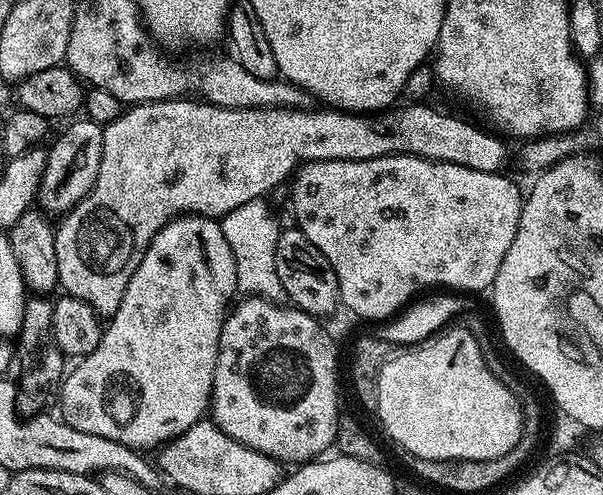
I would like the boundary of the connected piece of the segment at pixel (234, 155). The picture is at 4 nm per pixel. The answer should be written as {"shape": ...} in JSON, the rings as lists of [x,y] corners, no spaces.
{"shape":[[[177,98],[175,100],[156,100],[153,104],[133,104],[125,107],[118,118],[114,118],[108,124],[103,125],[104,141],[102,142],[102,162],[98,166],[98,178],[92,189],[74,205],[71,210],[63,213],[55,225],[56,241],[54,250],[58,254],[58,278],[59,287],[65,293],[74,298],[82,298],[86,306],[93,308],[102,318],[111,318],[118,306],[122,306],[122,298],[126,294],[126,286],[130,286],[130,278],[134,278],[134,270],[138,270],[138,262],[146,254],[150,242],[170,221],[177,216],[210,216],[222,218],[234,206],[242,206],[242,202],[259,200],[267,197],[271,188],[276,188],[280,183],[287,181],[295,173],[301,164],[309,160],[369,160],[370,158],[382,158],[383,156],[421,156],[427,160],[438,162],[450,162],[458,166],[466,166],[470,170],[482,170],[483,172],[500,172],[503,164],[508,160],[508,148],[499,140],[499,135],[494,136],[484,128],[463,120],[460,116],[451,116],[440,108],[431,108],[428,102],[408,102],[401,112],[388,110],[383,114],[364,115],[354,112],[341,112],[339,110],[309,110],[306,108],[220,108],[217,104],[201,102],[199,99]]]}

